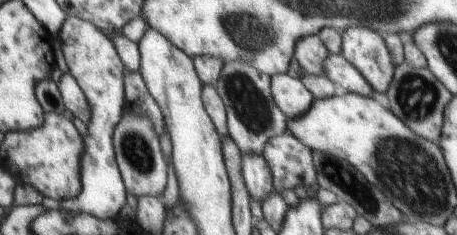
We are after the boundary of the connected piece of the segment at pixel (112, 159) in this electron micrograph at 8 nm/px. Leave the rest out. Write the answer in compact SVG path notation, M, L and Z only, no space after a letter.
M68 17L59 38L67 64L86 92L92 106L92 120L87 124L86 152L82 161L84 191L77 198L65 199L65 209L78 213L93 213L97 218L118 219L127 206L129 196L120 162L117 158L114 136L124 119L128 106L127 76L129 70L117 44L94 22L81 17Z

